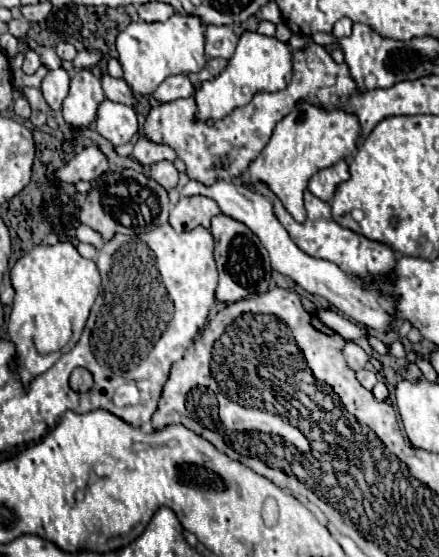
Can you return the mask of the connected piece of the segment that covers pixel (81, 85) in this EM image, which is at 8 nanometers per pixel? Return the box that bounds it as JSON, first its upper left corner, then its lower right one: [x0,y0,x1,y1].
[62,69,106,129]

